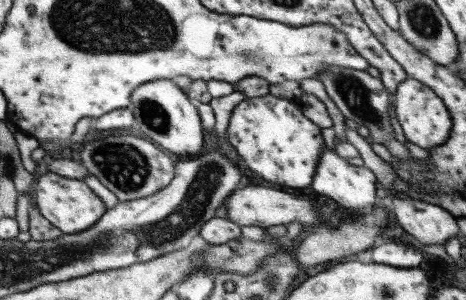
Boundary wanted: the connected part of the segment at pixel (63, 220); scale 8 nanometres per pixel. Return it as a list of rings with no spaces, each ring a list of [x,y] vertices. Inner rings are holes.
[[[47,171],[38,178],[36,194],[40,212],[64,234],[87,231],[96,226],[107,213],[105,201],[97,193],[93,193],[93,189],[87,183],[59,175],[57,172]]]

